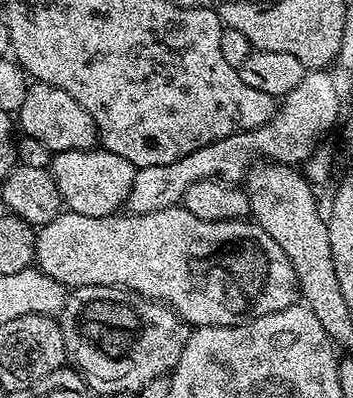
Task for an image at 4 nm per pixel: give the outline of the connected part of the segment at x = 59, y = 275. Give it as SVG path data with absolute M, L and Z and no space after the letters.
M183 205L158 209L145 215L117 213L106 217L86 217L82 213L65 210L57 219L50 221L46 226L37 230L34 263L40 270L45 271L50 277L54 277L54 281L64 284L65 288L68 289L78 287L125 287L128 291L137 291L139 295L144 295L147 299L155 299L156 302L171 307L193 328L233 327L239 323L248 323L251 319L266 317L266 313L278 313L278 309L293 306L298 299L294 265L290 265L286 253L282 253L282 245L278 245L278 241L274 241L274 237L270 237L270 233L266 233L266 229L262 229L251 218L202 221L202 217L194 217L194 213L190 213Z

